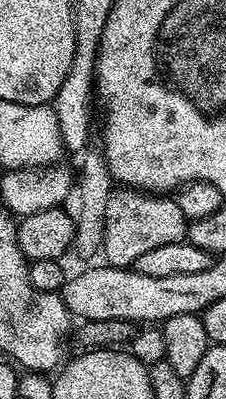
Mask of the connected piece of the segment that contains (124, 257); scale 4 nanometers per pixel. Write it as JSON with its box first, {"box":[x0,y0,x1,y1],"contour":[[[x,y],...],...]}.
{"box":[101,187,189,269],"contour":[[[119,187],[112,192],[105,212],[104,239],[101,257],[106,264],[125,269],[134,266],[141,255],[165,247],[165,243],[177,243],[187,235],[189,222],[181,215],[181,207],[167,195],[148,195],[142,189]]]}

